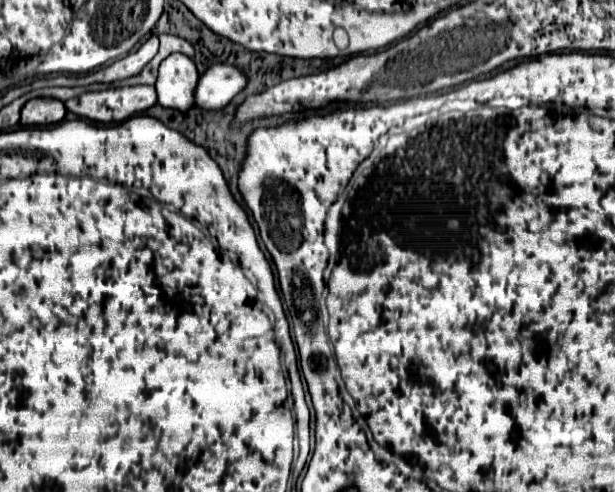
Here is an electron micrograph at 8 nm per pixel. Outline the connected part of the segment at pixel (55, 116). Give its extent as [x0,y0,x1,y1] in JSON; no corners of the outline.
[22,98,66,126]

